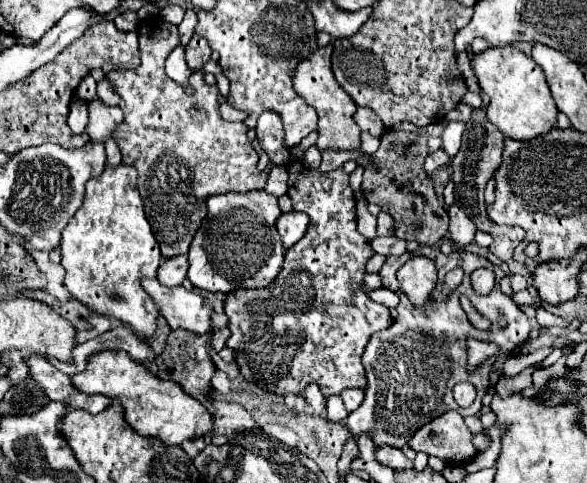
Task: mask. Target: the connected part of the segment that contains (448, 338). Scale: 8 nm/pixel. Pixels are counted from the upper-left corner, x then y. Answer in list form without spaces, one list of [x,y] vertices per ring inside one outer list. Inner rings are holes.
[[[418,247],[414,253],[404,253],[402,257],[388,257],[384,267],[380,269],[380,277],[382,277],[382,287],[394,291],[400,297],[400,305],[396,307],[398,319],[388,329],[376,333],[366,345],[366,351],[362,355],[362,365],[364,365],[366,379],[368,379],[368,385],[364,389],[366,395],[364,395],[364,401],[360,403],[360,407],[348,415],[346,425],[352,435],[368,433],[376,445],[392,445],[392,447],[402,449],[410,441],[410,437],[416,433],[416,429],[420,429],[422,425],[426,425],[428,421],[440,417],[442,413],[446,413],[450,409],[456,409],[462,417],[478,415],[480,407],[482,407],[482,397],[488,391],[488,383],[492,383],[490,373],[496,367],[496,363],[500,363],[504,357],[508,357],[512,353],[512,349],[522,345],[528,339],[528,333],[532,329],[538,329],[540,325],[536,319],[528,319],[520,311],[520,307],[516,303],[512,303],[512,299],[500,291],[500,279],[504,277],[504,271],[500,267],[492,265],[488,259],[468,253],[464,249],[454,251],[452,255],[442,255],[440,251],[434,251],[432,247]],[[412,255],[424,255],[424,257],[432,259],[438,267],[438,287],[430,293],[430,317],[422,317],[422,311],[416,309],[408,301],[408,297],[404,295],[404,291],[400,289],[398,279],[396,279],[396,271]],[[454,267],[464,269],[462,285],[448,299],[442,299],[440,297],[442,279],[448,273],[448,269],[454,269]],[[478,267],[488,267],[495,273],[496,287],[486,297],[476,295],[470,287],[470,275]],[[460,295],[466,295],[472,301],[472,305],[490,321],[490,329],[478,331],[472,327],[464,309],[460,307],[460,299],[458,299]],[[500,313],[504,313],[508,319],[508,327],[504,327],[504,329],[500,329],[496,325]],[[468,337],[474,337],[480,341],[492,341],[492,343],[500,345],[500,353],[494,355],[492,359],[488,359],[474,373],[466,371],[466,339]],[[462,381],[468,381],[476,387],[476,399],[468,409],[458,407],[456,401],[452,399],[452,387]]]

